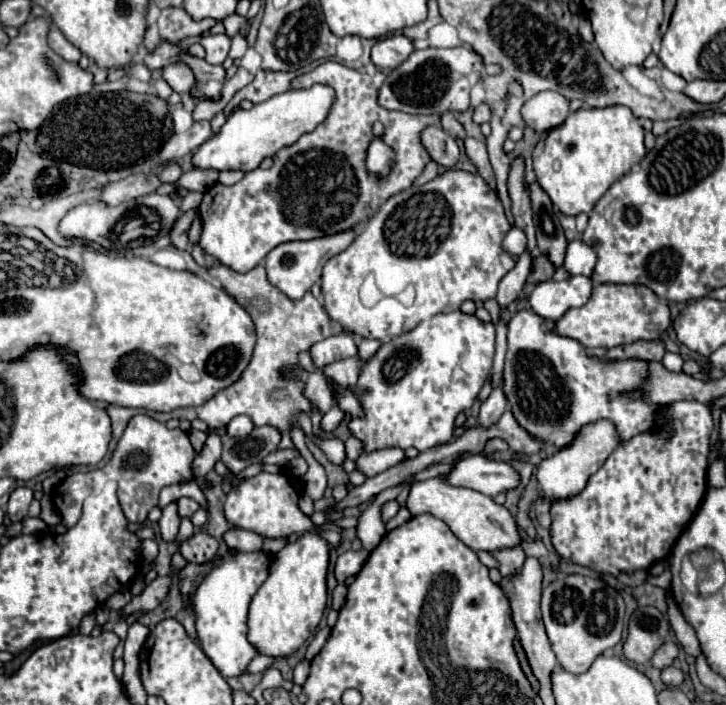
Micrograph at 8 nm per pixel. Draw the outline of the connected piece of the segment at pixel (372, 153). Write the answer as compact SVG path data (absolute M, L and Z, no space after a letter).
M379 138L373 140L373 144L367 150L367 168L377 174L387 174L393 164L393 152L389 146L385 146Z

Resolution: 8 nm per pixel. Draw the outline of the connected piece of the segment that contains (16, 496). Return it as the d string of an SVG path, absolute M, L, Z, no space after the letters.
M15 488L11 492L9 504L7 504L7 514L11 522L21 522L27 516L31 500L33 500L33 492L29 488Z

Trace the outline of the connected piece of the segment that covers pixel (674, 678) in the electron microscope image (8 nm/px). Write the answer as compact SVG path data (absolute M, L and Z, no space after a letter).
M675 666L665 668L665 670L661 672L661 678L663 678L663 682L665 682L667 688L679 688L679 686L683 684L683 680L685 680L683 672L681 672L679 668L675 668Z

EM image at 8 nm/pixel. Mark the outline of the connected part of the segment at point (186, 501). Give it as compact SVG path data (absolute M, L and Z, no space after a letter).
M179 498L177 504L179 504L179 516L191 516L195 510L201 508L193 498Z

